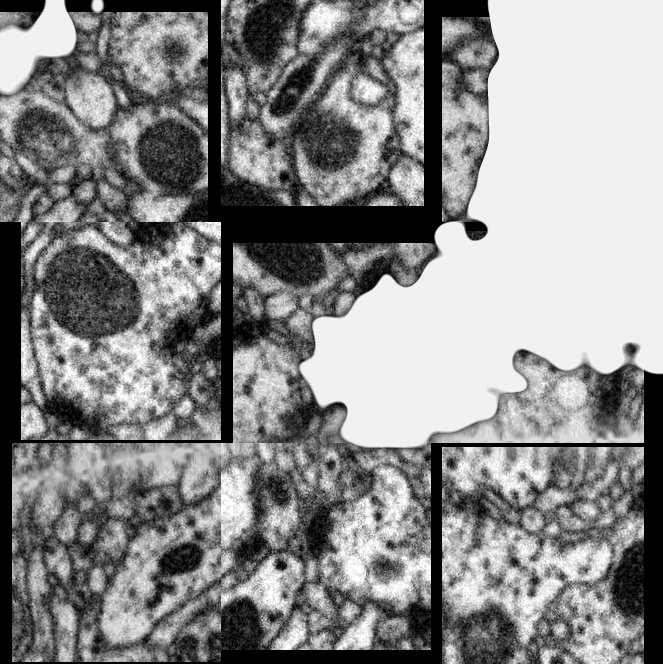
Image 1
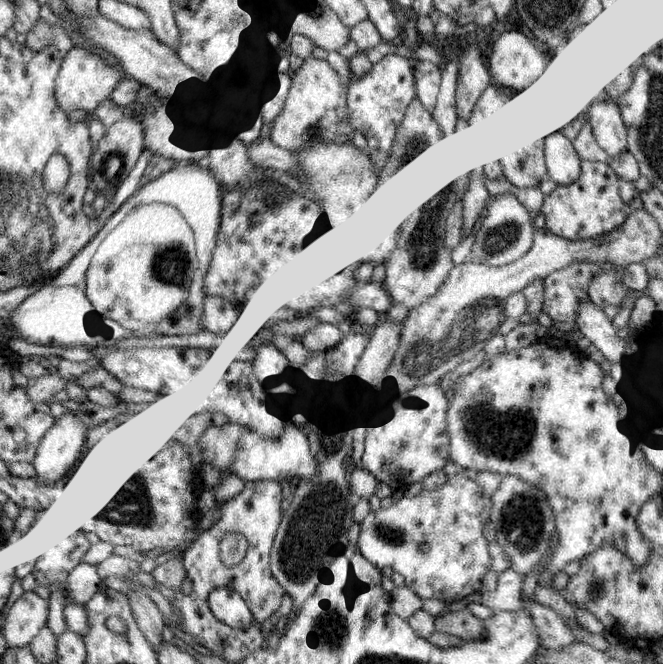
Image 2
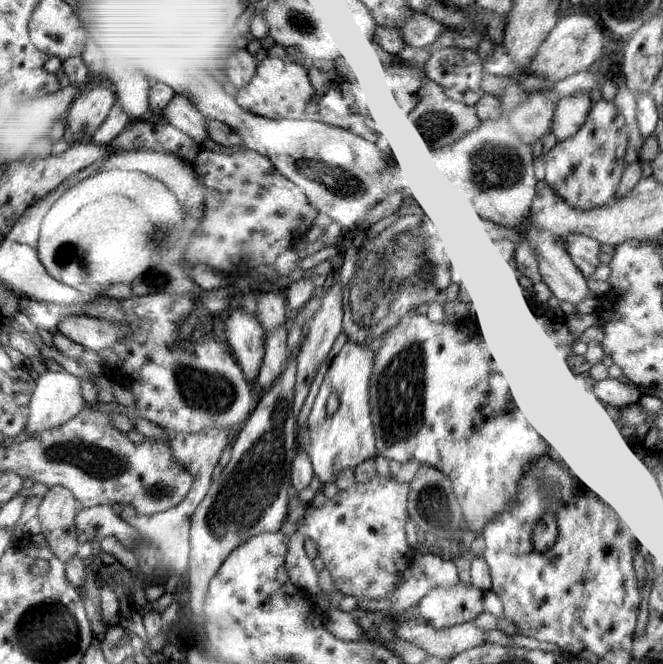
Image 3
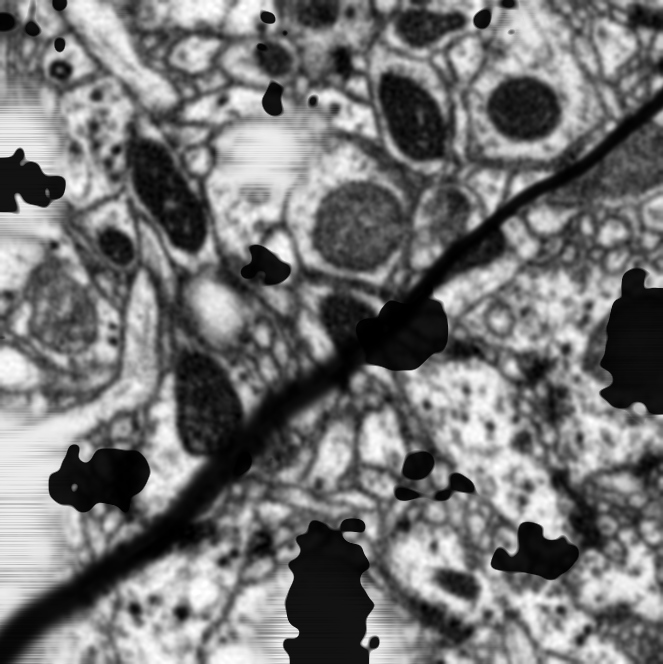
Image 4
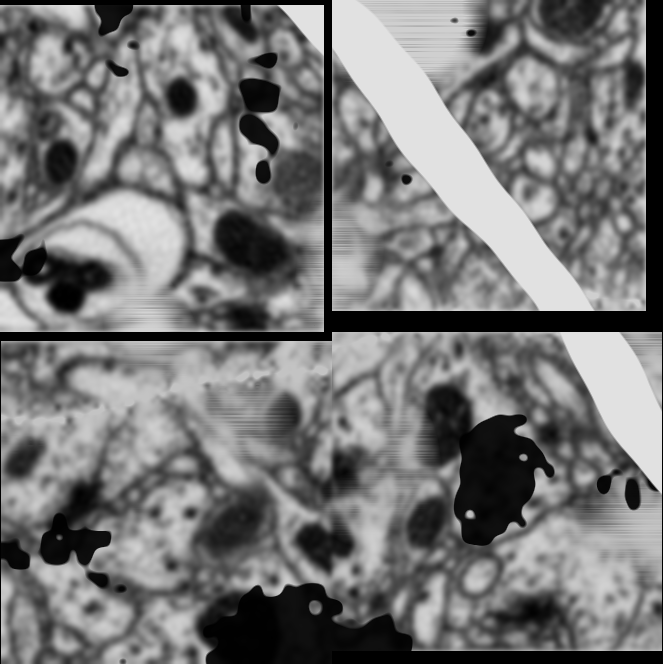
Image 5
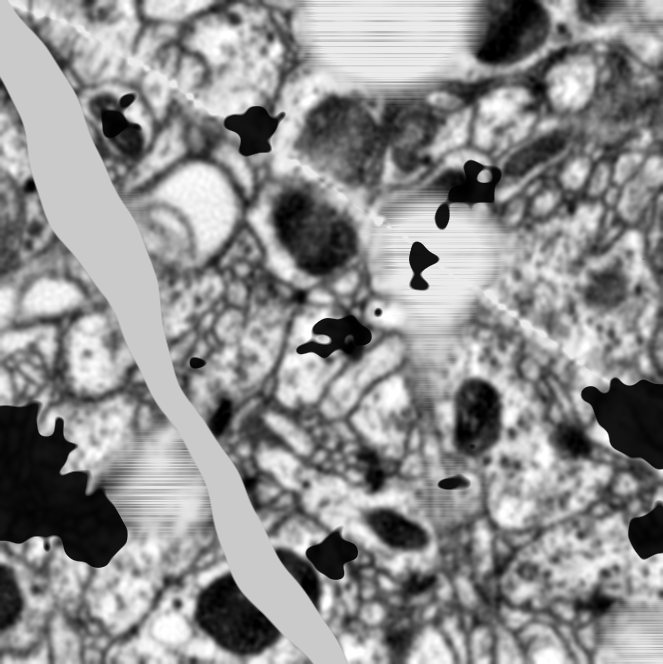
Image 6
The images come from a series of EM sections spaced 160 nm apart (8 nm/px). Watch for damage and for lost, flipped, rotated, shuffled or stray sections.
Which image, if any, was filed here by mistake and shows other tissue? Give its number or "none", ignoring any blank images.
none

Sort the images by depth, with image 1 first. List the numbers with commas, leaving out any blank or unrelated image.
1, 4, 6, 5, 2, 3

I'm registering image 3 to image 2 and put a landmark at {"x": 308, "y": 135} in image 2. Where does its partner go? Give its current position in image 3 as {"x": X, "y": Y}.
{"x": 291, "y": 124}

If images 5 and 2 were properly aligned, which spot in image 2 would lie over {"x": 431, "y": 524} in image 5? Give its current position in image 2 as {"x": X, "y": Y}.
{"x": 528, "y": 518}

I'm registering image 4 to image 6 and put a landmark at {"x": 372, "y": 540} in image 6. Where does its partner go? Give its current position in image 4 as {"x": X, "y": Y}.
{"x": 406, "y": 593}

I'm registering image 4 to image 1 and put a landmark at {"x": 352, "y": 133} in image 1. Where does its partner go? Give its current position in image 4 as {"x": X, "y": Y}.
{"x": 327, "y": 219}

